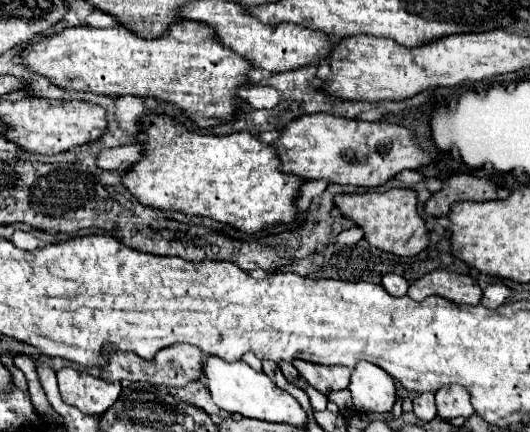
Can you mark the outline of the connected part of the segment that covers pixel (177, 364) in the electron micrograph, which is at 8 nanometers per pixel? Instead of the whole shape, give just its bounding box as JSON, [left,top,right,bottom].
[101,344,205,386]

